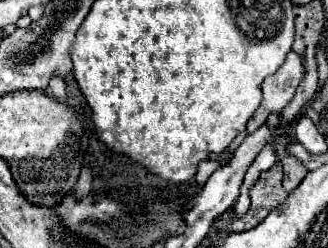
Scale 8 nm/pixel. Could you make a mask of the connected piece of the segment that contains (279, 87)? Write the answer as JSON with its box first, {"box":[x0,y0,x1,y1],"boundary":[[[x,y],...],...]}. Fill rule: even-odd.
{"box":[247,51,305,133],"boundary":[[[289,51],[285,63],[277,69],[277,73],[273,73],[261,83],[263,101],[255,111],[255,115],[249,119],[247,133],[253,133],[257,127],[261,127],[271,113],[283,113],[303,77],[305,77],[305,67],[301,65],[301,57],[295,51]]]}

